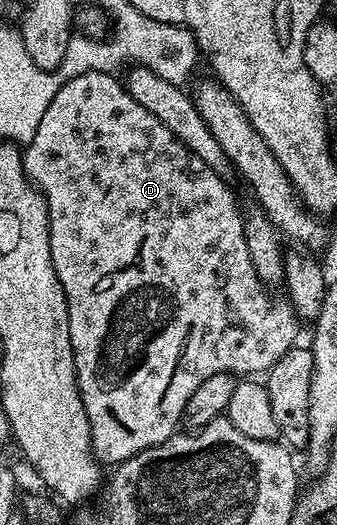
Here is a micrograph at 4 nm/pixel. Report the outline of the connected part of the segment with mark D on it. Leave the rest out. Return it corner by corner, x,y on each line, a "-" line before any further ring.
87,70
64,82
62,88
58,88
58,96
50,100
50,108
46,108
34,132
34,140
30,140
22,150
29,182
48,201
50,256
68,305
76,383
90,424
92,452
104,464
122,463
146,448
162,444
177,433
179,426
176,425
181,425
186,404
190,396
198,392
198,384
202,384
202,380
210,380
210,376
215,374
260,376
271,370
275,362
282,360
282,356
286,356
286,352
297,345
296,337
302,326
291,302
281,300
272,306
268,299
269,291
254,272
250,248
246,248
244,214
236,207
233,187
223,182
198,155
190,152
190,148
183,146
174,132
170,132
170,128
158,120
158,116
146,112
146,108
142,108
142,104
128,94
125,83
121,79
119,82
116,77
115,73
107,70

